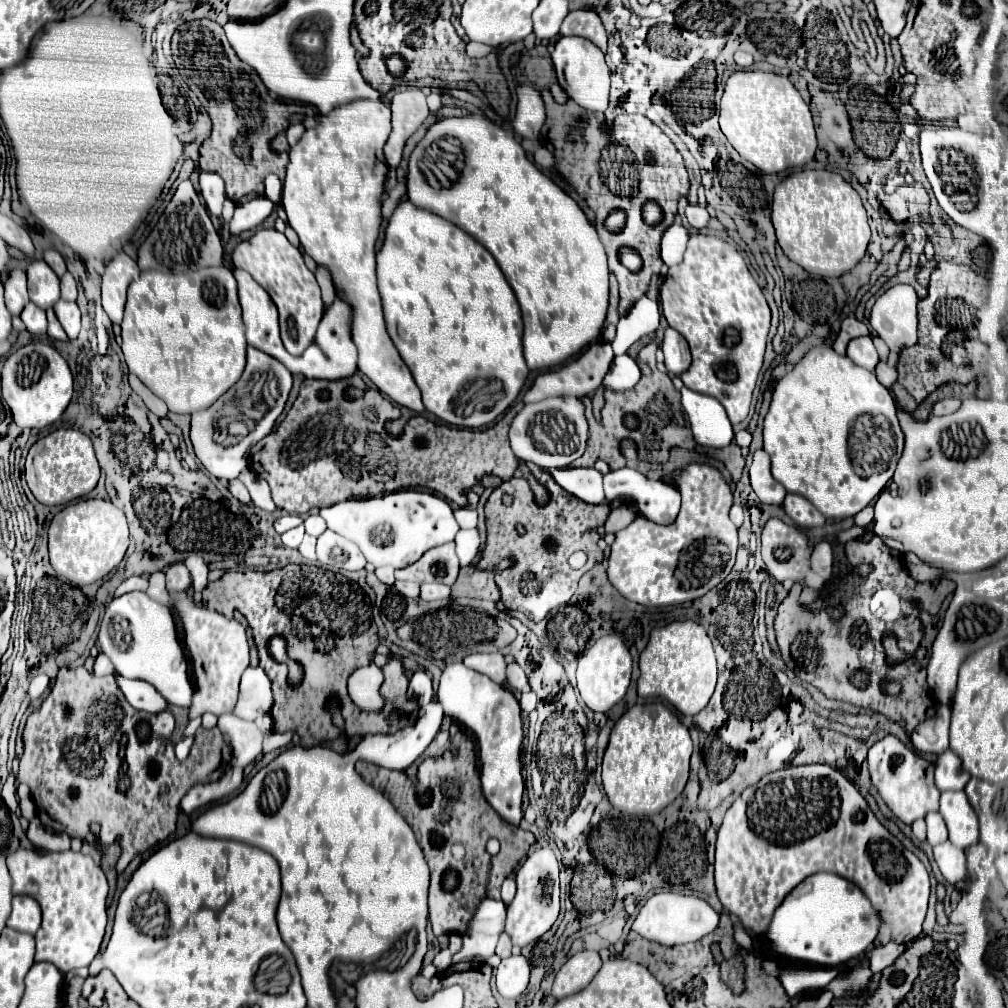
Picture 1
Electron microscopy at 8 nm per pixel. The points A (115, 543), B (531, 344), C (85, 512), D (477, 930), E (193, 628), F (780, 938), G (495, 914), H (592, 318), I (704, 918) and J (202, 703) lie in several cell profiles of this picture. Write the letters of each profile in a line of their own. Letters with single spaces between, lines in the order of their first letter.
A C
B H
D G
E J
F
I

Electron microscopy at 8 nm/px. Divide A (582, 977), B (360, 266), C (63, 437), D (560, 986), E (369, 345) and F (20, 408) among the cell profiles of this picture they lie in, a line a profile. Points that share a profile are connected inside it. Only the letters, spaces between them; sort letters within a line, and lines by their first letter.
A D
B E
C
F

